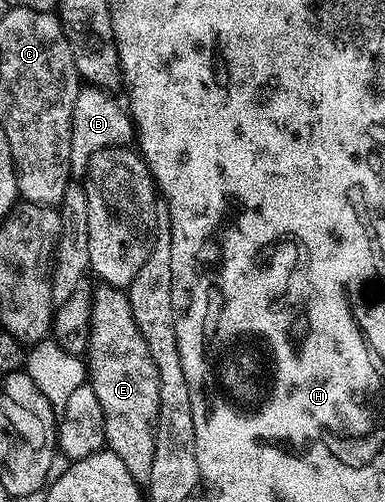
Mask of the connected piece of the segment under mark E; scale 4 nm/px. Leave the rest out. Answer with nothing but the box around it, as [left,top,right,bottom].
[85,284,159,483]

